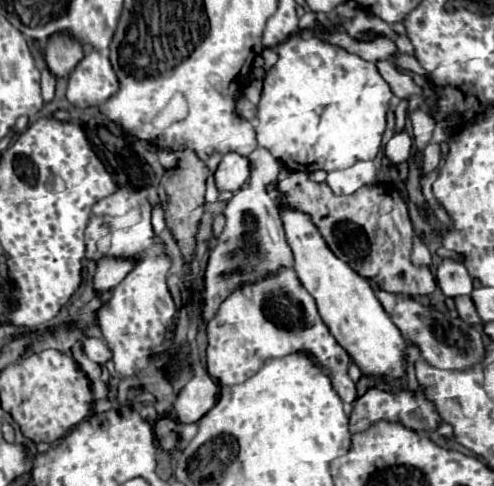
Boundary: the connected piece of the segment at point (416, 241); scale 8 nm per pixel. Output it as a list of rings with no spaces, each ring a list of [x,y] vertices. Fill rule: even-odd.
[[[414,235],[410,259],[414,265],[428,265],[428,249],[418,235]]]

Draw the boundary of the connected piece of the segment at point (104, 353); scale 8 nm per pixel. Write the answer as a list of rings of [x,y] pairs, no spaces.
[[[86,337],[86,339],[82,341],[82,351],[84,351],[84,355],[88,355],[92,361],[96,361],[96,363],[100,363],[100,365],[104,365],[106,361],[112,359],[110,349],[106,347],[106,343],[104,343],[102,339]]]

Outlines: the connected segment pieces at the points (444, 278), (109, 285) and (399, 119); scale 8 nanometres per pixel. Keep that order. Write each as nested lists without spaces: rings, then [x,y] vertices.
[[[446,259],[440,263],[438,267],[438,273],[436,273],[436,279],[438,279],[438,285],[442,287],[444,295],[446,297],[458,297],[458,295],[470,295],[472,293],[472,277],[468,275],[466,267],[460,263],[460,267],[452,265],[446,269]]]
[[[102,257],[96,263],[96,273],[94,273],[94,279],[92,279],[92,287],[94,287],[96,295],[104,295],[110,289],[114,289],[128,275],[128,271],[132,267],[134,267],[134,263],[128,261],[128,259]]]
[[[406,99],[401,100],[397,108],[394,111],[395,114],[395,129],[396,133],[400,133],[400,131],[404,131],[405,121],[407,116],[407,107],[408,101]]]

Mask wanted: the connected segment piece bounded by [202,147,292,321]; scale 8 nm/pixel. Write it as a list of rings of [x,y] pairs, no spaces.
[[[264,147],[254,149],[246,157],[250,159],[250,181],[228,201],[228,207],[224,211],[226,227],[220,239],[214,243],[206,263],[202,309],[204,321],[210,321],[214,317],[214,313],[218,311],[218,303],[222,303],[226,295],[230,295],[230,287],[238,287],[238,283],[244,283],[246,279],[262,279],[262,275],[268,275],[282,265],[292,267],[292,255],[282,231],[278,205],[268,191],[268,185],[276,183],[282,163],[274,159]]]

